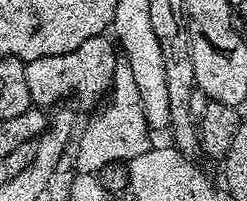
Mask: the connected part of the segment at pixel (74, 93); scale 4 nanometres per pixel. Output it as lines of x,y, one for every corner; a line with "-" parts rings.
103,35
88,39
88,43
80,43
76,51
68,51
64,55
48,55
44,59
32,59
26,62
30,100
38,107
54,107
65,102
62,101
65,97
75,97
82,105
97,106
110,91
113,71
119,58
115,42
109,36

